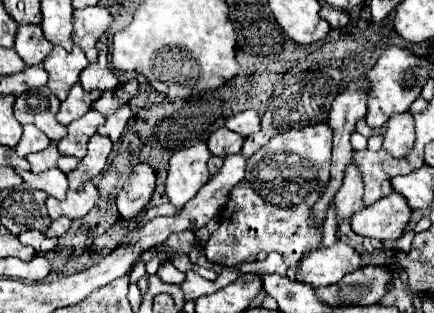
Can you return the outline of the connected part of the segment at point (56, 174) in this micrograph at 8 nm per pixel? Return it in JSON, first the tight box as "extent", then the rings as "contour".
{"extent":[20,168,68,200],"contour":[[[50,168],[46,172],[34,174],[34,172],[20,172],[24,182],[34,190],[44,190],[48,196],[54,196],[56,200],[64,200],[68,190],[66,174],[62,174],[58,168]]]}

